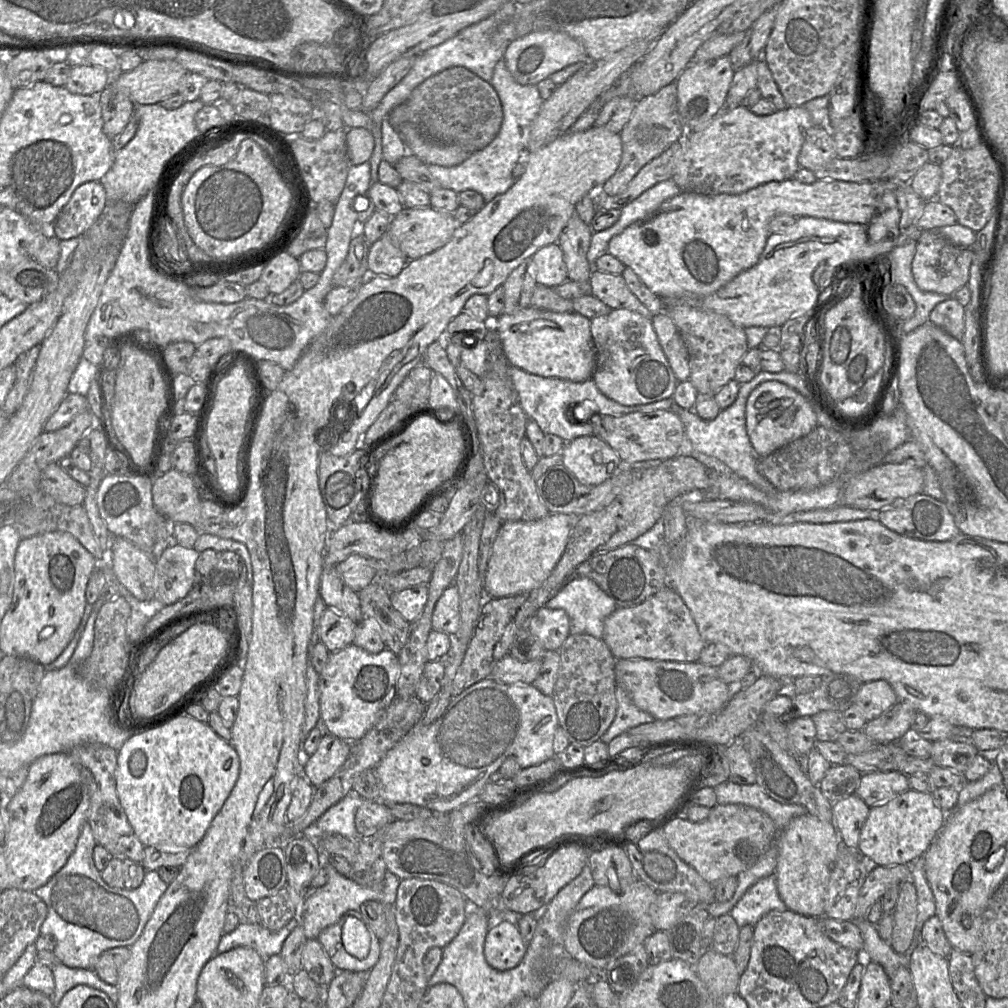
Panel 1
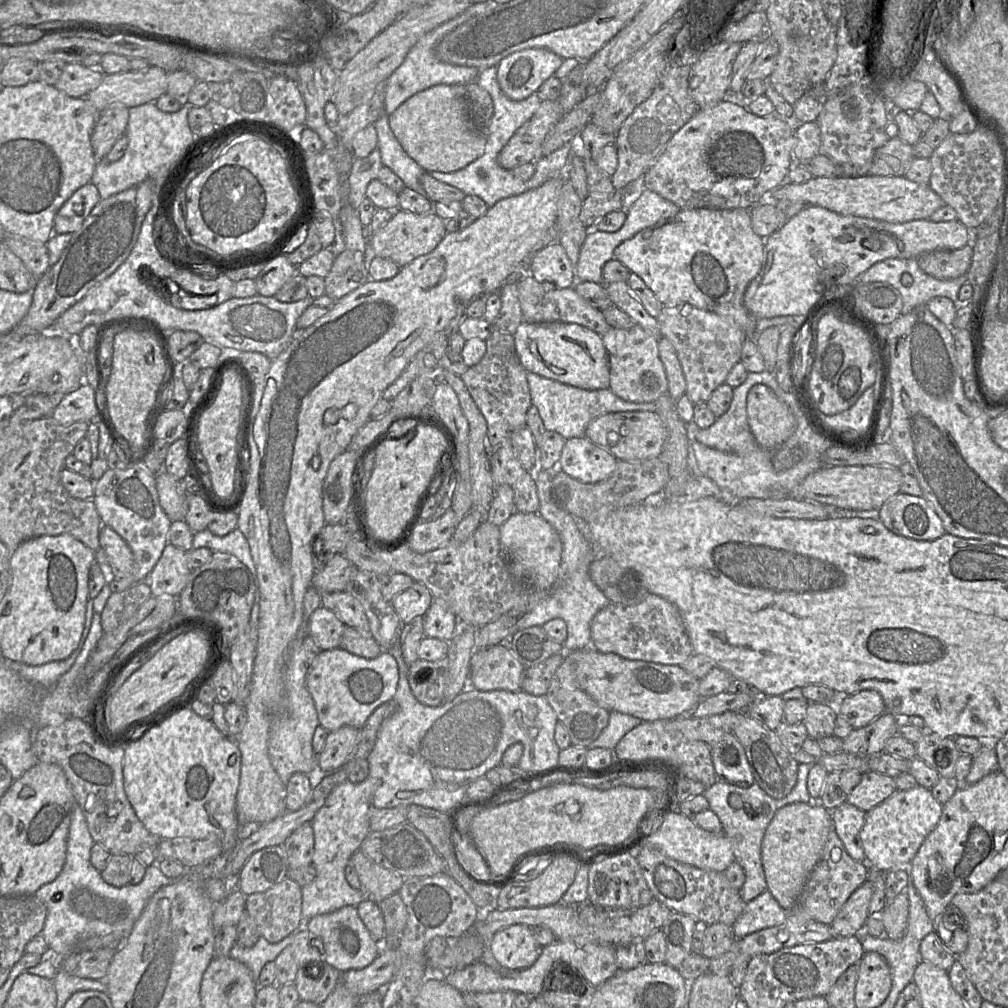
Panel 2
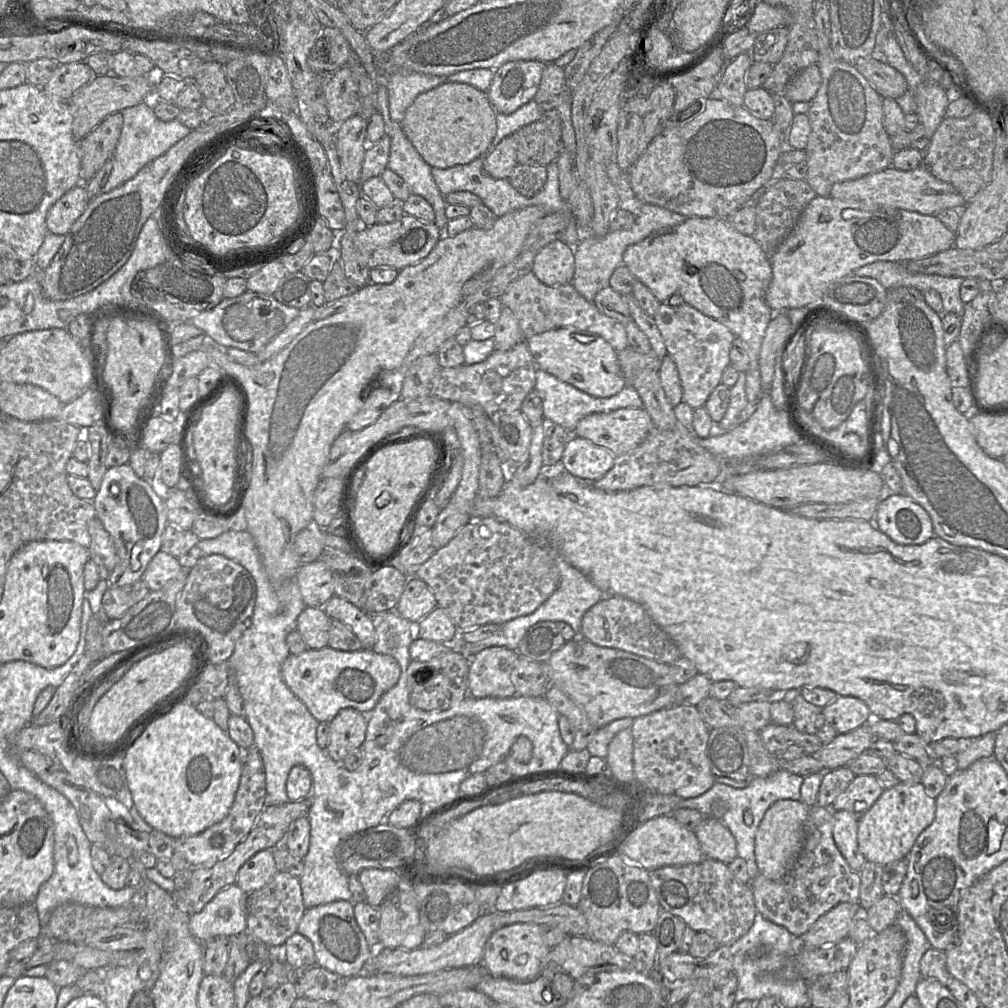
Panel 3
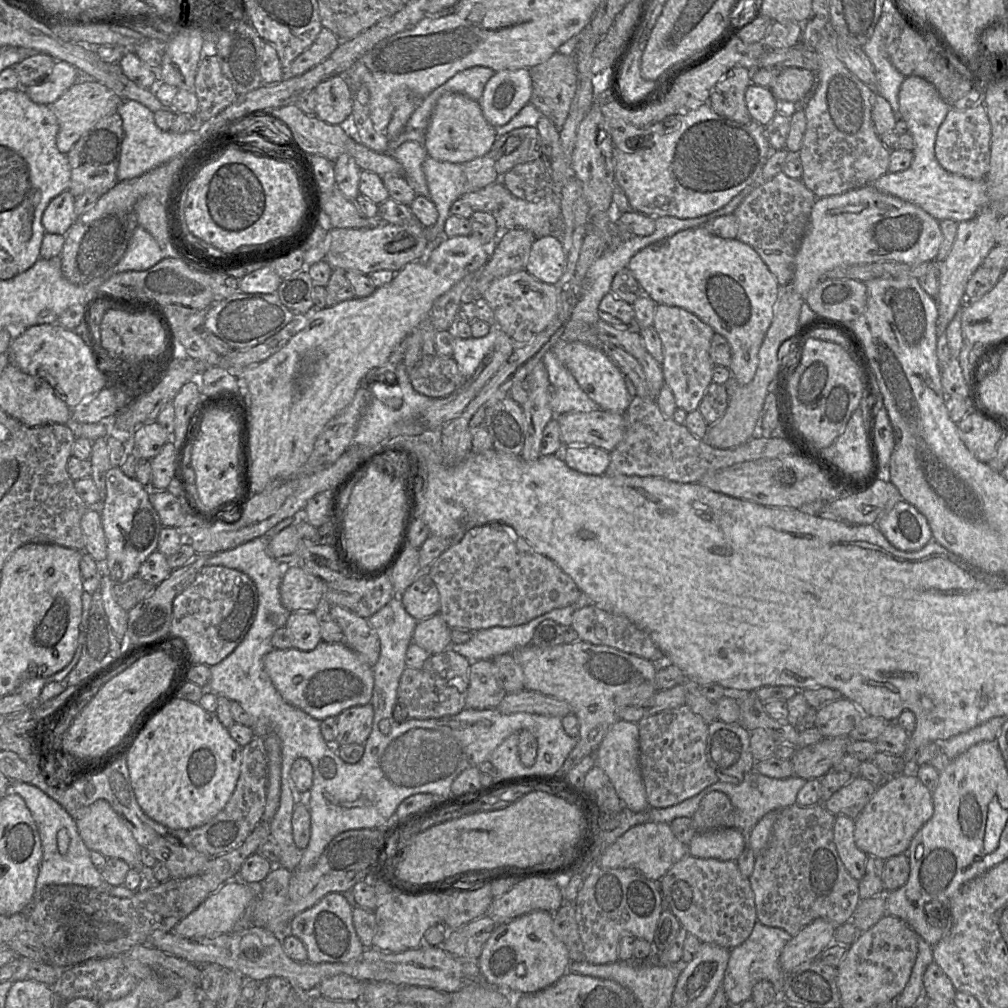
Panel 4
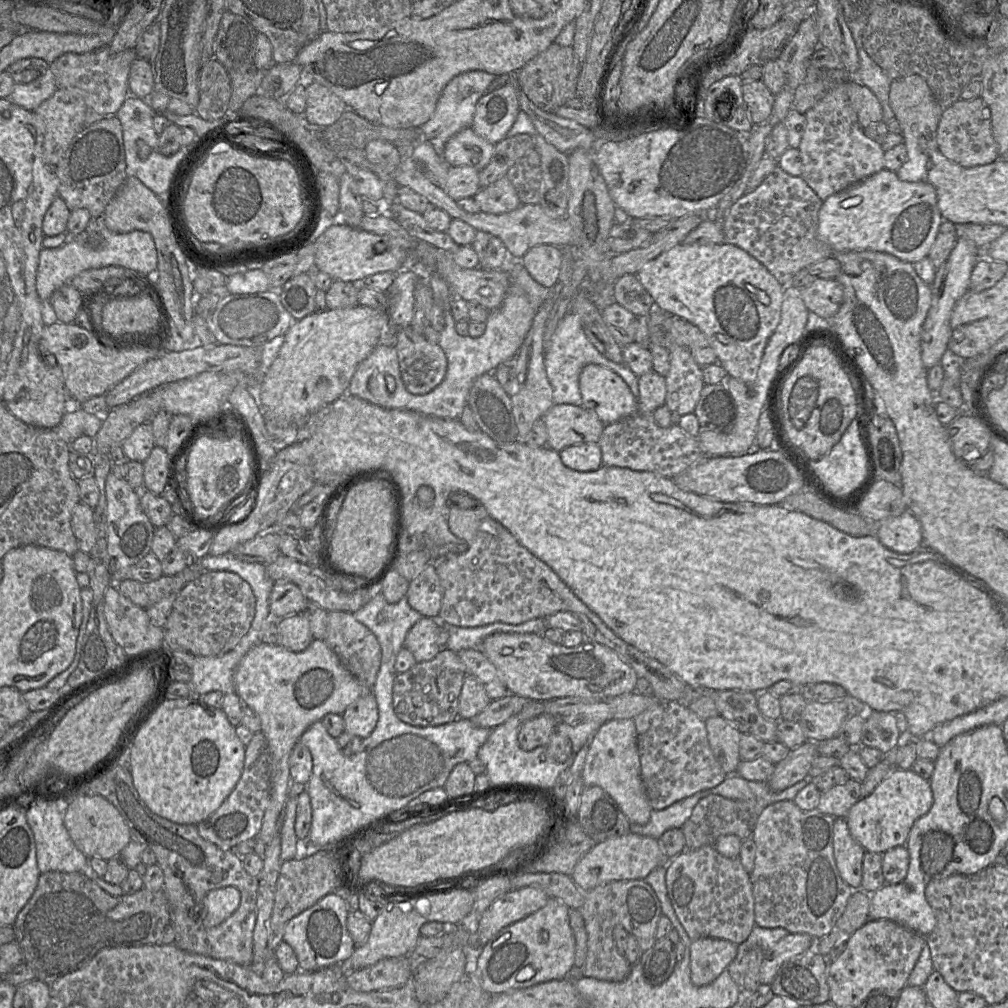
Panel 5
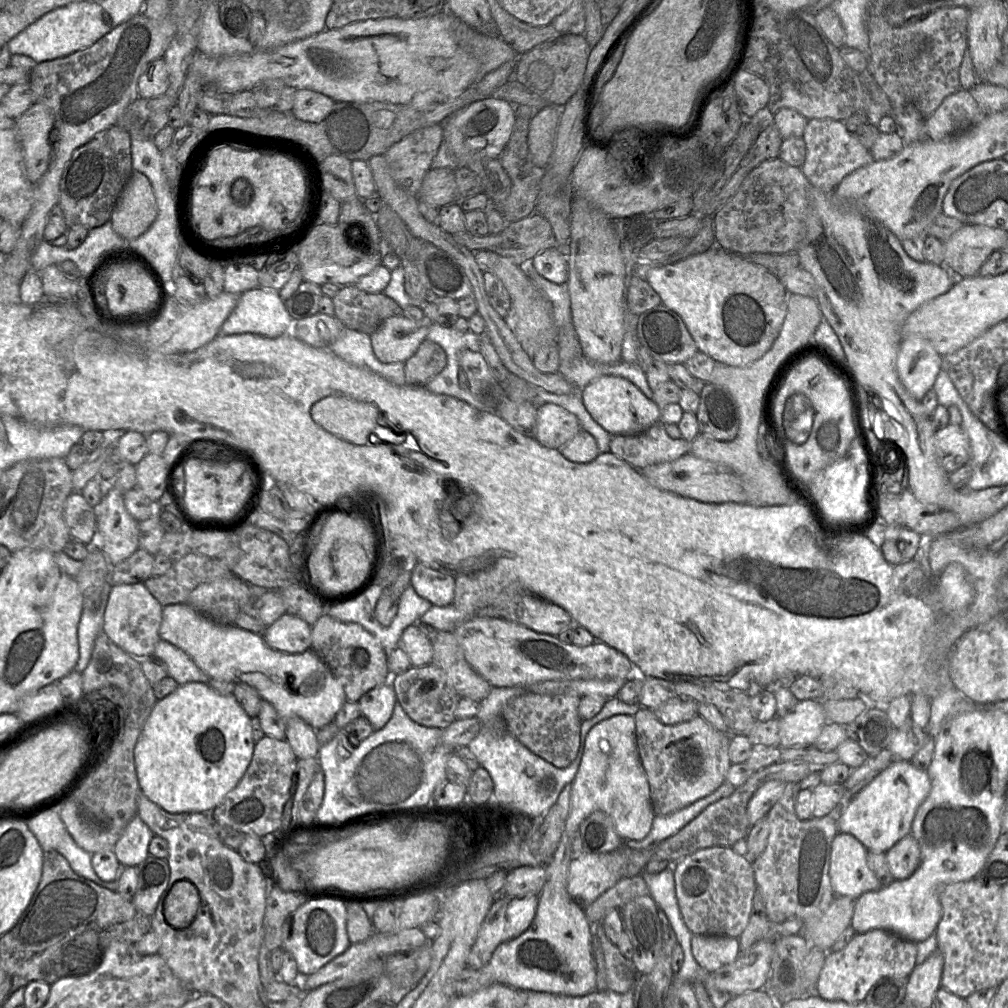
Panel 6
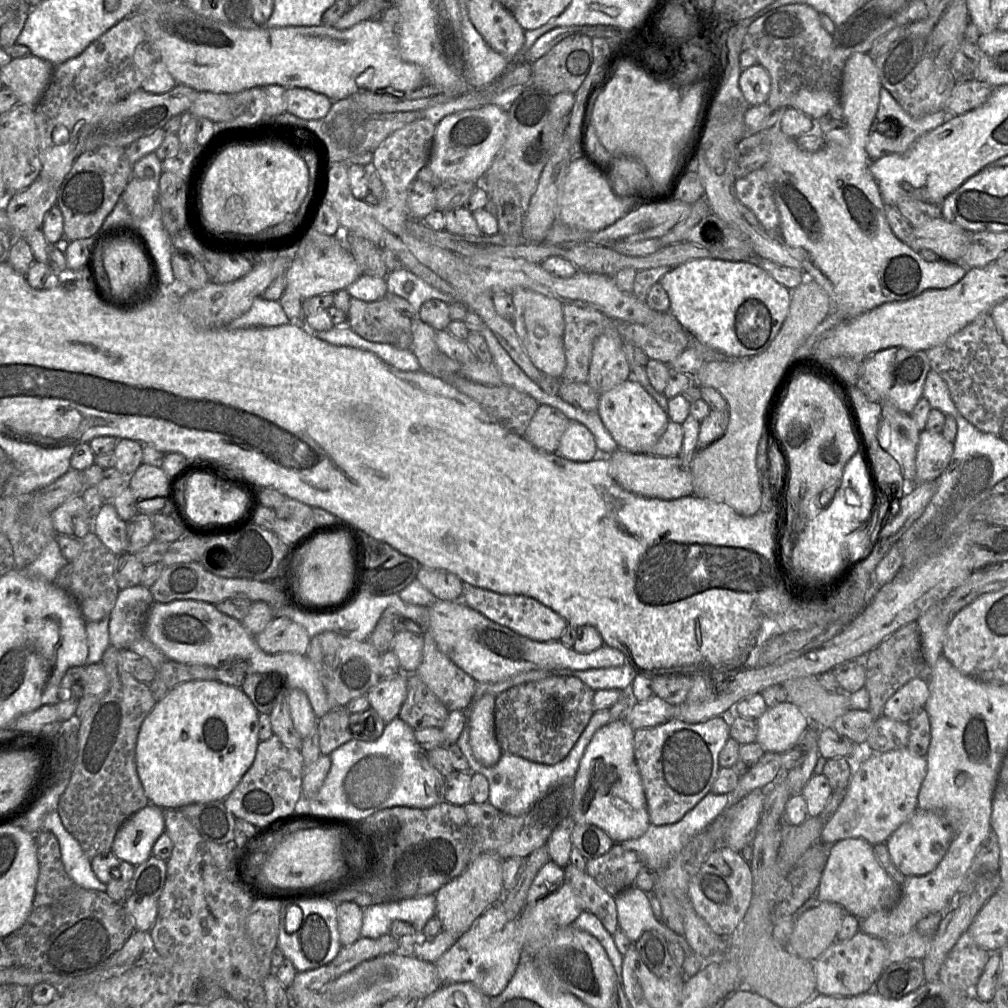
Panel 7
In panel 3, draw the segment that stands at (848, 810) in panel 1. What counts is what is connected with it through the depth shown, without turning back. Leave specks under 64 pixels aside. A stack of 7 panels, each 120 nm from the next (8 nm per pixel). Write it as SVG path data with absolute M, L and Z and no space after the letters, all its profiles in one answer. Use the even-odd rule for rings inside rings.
M846 810L833 812L834 842L851 867L860 872L865 864L865 857L860 852L857 842L858 820Z

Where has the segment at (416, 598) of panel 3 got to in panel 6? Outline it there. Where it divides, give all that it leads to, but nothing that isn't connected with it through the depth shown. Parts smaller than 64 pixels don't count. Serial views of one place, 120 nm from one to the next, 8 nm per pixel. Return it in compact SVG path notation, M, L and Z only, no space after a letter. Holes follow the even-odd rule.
M418 562L410 573L410 585L432 605L447 606L454 598L455 574Z

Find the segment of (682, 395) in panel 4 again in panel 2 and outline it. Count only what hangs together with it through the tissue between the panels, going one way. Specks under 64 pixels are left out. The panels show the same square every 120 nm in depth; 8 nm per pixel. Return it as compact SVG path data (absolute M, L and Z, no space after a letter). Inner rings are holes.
M688 303L663 306L656 319L660 335L669 339L676 350L686 379L685 394L694 404L707 402L712 392L725 383L731 369L740 361L746 333L732 319Z

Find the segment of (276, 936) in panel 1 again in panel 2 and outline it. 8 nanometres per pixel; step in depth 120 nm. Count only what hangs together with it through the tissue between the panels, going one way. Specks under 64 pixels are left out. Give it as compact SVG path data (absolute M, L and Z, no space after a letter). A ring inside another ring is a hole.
M302 918L302 924L290 935L277 943L269 943L261 936L259 936L257 942L252 947L247 948L235 943L231 948L229 956L246 965L251 972L253 980L257 983L263 966L268 962L275 961L281 951L293 942L295 935L307 929L306 924L303 923Z

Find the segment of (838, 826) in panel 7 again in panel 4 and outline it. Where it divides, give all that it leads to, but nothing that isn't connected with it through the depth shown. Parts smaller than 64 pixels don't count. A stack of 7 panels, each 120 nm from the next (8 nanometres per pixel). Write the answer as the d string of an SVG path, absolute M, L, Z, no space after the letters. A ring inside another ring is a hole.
M912 771L889 777L877 787L874 795L855 821L856 846L867 856L887 860L906 853L915 834L933 815L931 791Z

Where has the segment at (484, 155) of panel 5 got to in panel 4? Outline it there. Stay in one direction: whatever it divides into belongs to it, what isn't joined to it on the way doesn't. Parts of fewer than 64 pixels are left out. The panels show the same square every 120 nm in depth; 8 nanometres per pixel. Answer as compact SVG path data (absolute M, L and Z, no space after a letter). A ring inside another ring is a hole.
M447 92L432 111L423 145L428 156L438 161L464 164L488 154L496 140L496 129L484 117L479 101L461 93Z

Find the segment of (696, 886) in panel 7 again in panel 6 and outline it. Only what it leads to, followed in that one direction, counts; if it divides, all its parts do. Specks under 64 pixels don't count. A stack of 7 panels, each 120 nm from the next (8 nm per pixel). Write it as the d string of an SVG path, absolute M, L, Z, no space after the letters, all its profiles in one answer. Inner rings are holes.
M715 846L711 848L698 850L695 853L682 858L681 860L673 864L673 871L674 871L674 881L675 881L675 892L679 910L683 918L683 921L685 922L688 929L691 931L692 935L693 934L717 935L717 936L728 936L734 938L739 938L741 936L741 934L743 933L749 922L753 897L756 890L756 883L754 880L754 873L753 873L753 863L751 860L749 860L748 857L744 857L742 855L735 853L731 847Z

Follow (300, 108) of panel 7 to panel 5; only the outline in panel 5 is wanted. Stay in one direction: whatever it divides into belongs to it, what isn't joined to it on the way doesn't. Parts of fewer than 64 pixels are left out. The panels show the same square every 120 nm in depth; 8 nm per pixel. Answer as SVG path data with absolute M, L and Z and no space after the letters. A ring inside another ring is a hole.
M312 82L306 88L305 119L313 125L330 126L348 109L345 102L327 87Z

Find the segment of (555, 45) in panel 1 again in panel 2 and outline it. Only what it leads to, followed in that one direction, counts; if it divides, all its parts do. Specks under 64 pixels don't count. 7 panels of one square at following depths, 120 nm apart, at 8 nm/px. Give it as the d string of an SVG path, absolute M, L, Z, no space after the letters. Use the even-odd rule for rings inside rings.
M544 48L513 52L497 64L497 80L512 100L524 100L561 66L563 58Z

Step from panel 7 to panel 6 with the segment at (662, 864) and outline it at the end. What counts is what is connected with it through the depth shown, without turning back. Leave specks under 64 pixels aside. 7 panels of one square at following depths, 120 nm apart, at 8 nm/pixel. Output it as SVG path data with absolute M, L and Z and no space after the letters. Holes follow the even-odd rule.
M726 782L708 796L698 799L683 809L668 815L655 815L651 830L644 839L625 840L624 844L631 849L641 850L664 841L678 833L707 806L730 796L735 789L735 786Z

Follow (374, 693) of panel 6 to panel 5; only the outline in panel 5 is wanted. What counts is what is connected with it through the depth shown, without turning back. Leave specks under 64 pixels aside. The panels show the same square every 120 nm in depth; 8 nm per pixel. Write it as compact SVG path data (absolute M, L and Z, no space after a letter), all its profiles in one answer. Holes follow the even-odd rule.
M365 692L347 707L342 717L345 732L365 739L373 732L378 722L375 696L371 692Z

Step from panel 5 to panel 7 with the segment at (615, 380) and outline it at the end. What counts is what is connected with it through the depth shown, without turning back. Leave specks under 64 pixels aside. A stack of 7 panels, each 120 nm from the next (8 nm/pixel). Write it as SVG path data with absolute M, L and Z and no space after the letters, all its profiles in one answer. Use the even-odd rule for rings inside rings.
M631 378L600 395L597 413L618 447L632 453L650 453L670 421L645 388Z

